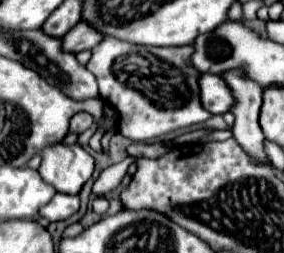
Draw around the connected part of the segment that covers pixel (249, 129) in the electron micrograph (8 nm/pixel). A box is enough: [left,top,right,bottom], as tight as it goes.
[223,71,267,165]

